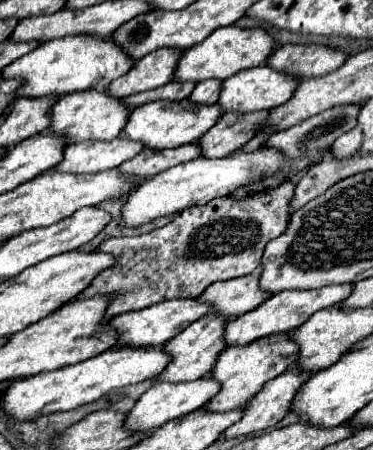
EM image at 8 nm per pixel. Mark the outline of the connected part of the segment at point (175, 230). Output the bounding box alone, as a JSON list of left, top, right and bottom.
[80,181,296,317]

